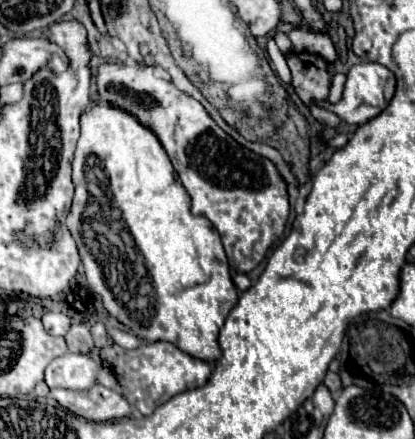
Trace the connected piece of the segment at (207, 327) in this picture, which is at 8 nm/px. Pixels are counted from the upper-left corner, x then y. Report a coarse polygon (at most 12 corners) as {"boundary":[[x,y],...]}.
{"boundary":[[81,116],[67,226],[141,340],[207,362],[237,302],[157,136]]}

